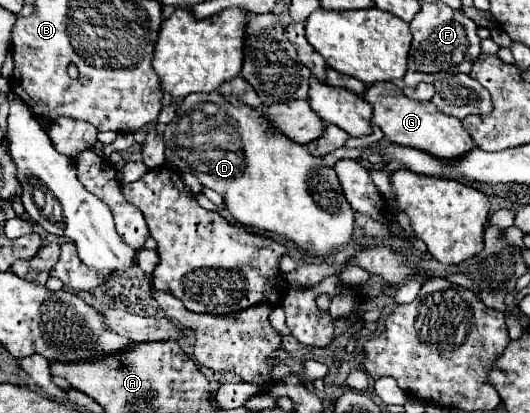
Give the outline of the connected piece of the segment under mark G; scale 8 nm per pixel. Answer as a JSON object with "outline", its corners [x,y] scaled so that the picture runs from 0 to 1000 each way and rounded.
{"outline":[[[708,201],[685,230],[692,249],[704,259],[704,303],[715,303],[726,322],[726,337],[757,351],[802,366],[836,390],[858,390],[881,375],[896,356],[889,327],[877,317],[866,288],[832,274],[813,245],[775,245],[760,230],[760,220],[742,201]]]}

